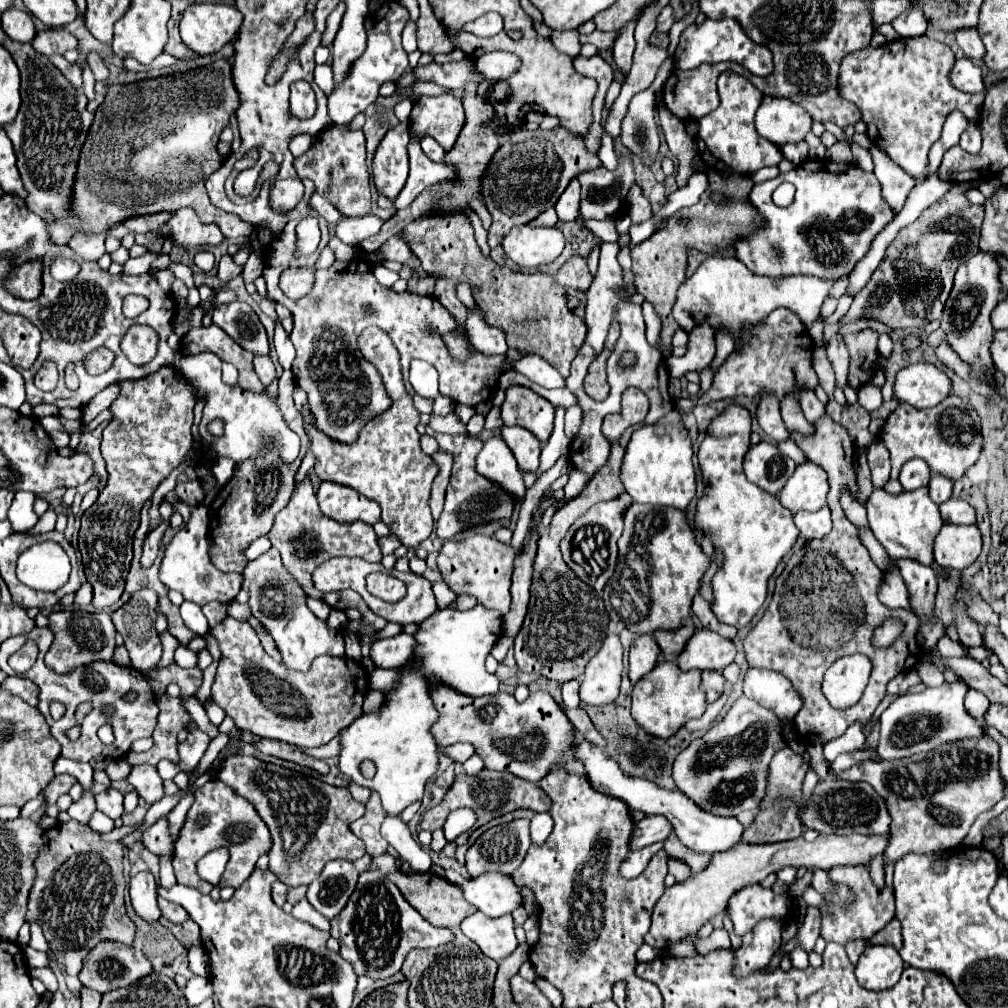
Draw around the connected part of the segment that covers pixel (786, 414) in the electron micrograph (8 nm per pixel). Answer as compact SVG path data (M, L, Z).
M792 396L784 398L784 402L782 402L782 420L784 420L786 428L792 432L800 432L800 434L812 432L812 424L804 418L798 402Z

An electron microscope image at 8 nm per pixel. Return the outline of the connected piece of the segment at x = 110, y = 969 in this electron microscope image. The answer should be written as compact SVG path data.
M100 942L84 958L78 978L84 986L104 994L128 986L150 972L152 966L140 950L116 942Z

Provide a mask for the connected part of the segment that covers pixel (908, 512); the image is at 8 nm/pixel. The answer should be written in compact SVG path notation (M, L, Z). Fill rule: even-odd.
M928 488L902 492L898 496L892 496L884 490L874 490L866 502L866 510L868 510L870 530L874 532L876 540L884 546L884 550L894 560L896 558L912 558L926 566L930 566L934 562L932 542L944 522L938 512L938 506L928 496Z

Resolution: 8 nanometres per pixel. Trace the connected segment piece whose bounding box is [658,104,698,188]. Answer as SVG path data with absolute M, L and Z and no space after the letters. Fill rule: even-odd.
M664 104L658 106L658 118L660 118L660 128L664 132L666 144L668 144L670 152L678 158L676 184L678 184L678 188L682 188L682 186L686 186L690 176L694 174L692 160L698 154L696 152L696 142L694 142L694 138L690 138L686 134L684 122L678 120L676 116L672 116Z

